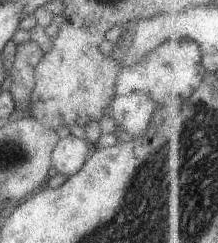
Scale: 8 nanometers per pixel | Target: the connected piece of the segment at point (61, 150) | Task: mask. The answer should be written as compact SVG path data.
M70 134L59 138L52 150L53 172L60 173L67 179L73 176L87 162L90 148L93 149L93 146L87 139L82 140Z

